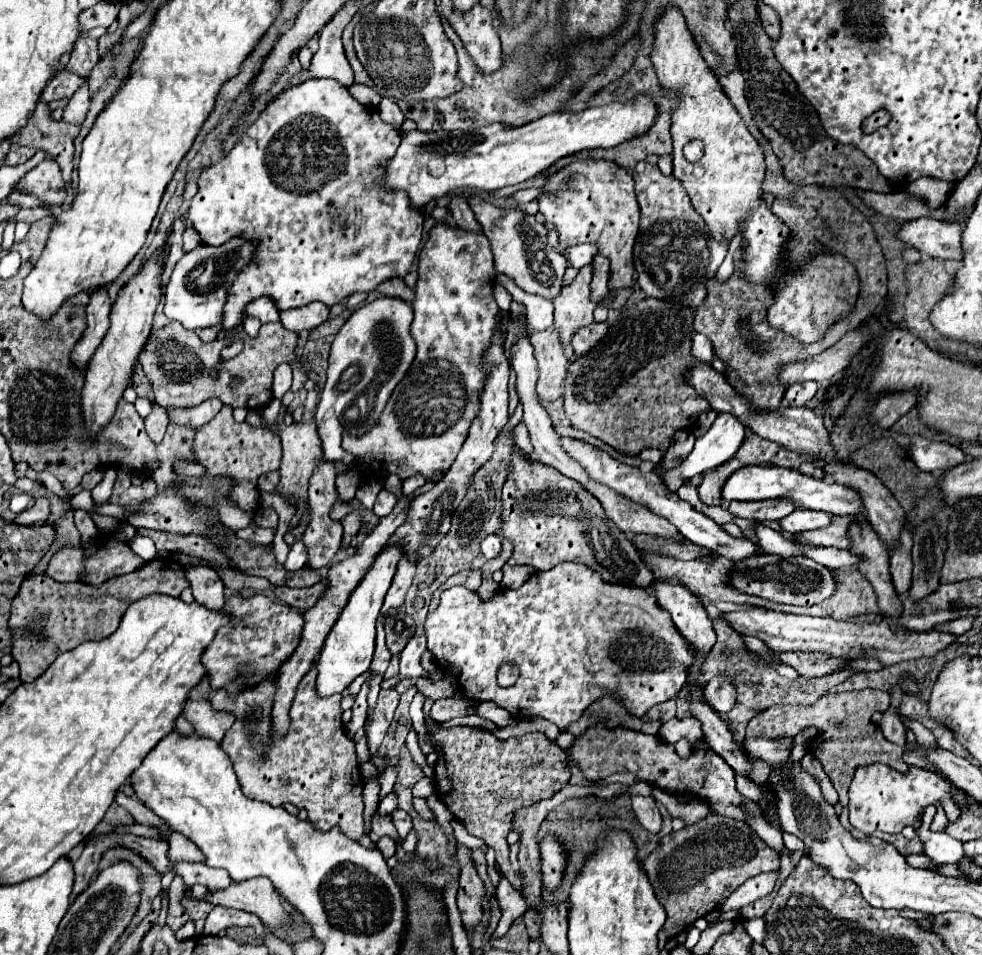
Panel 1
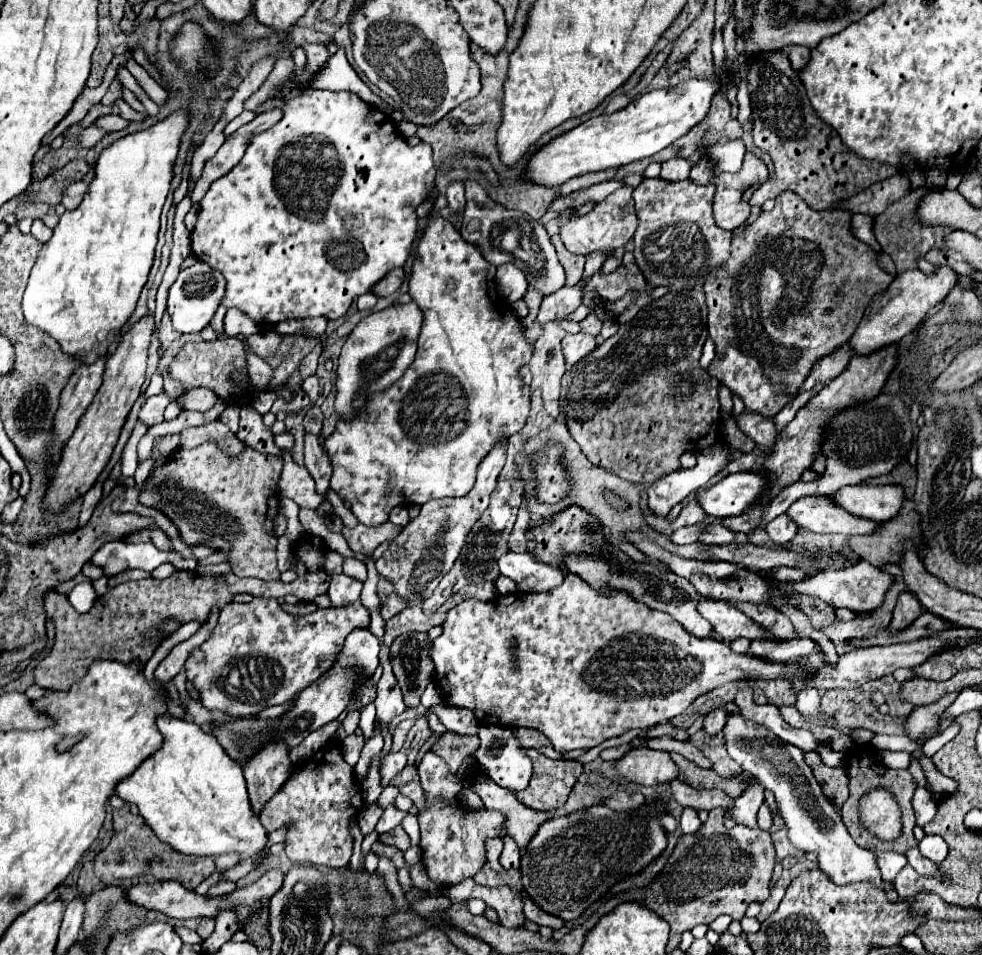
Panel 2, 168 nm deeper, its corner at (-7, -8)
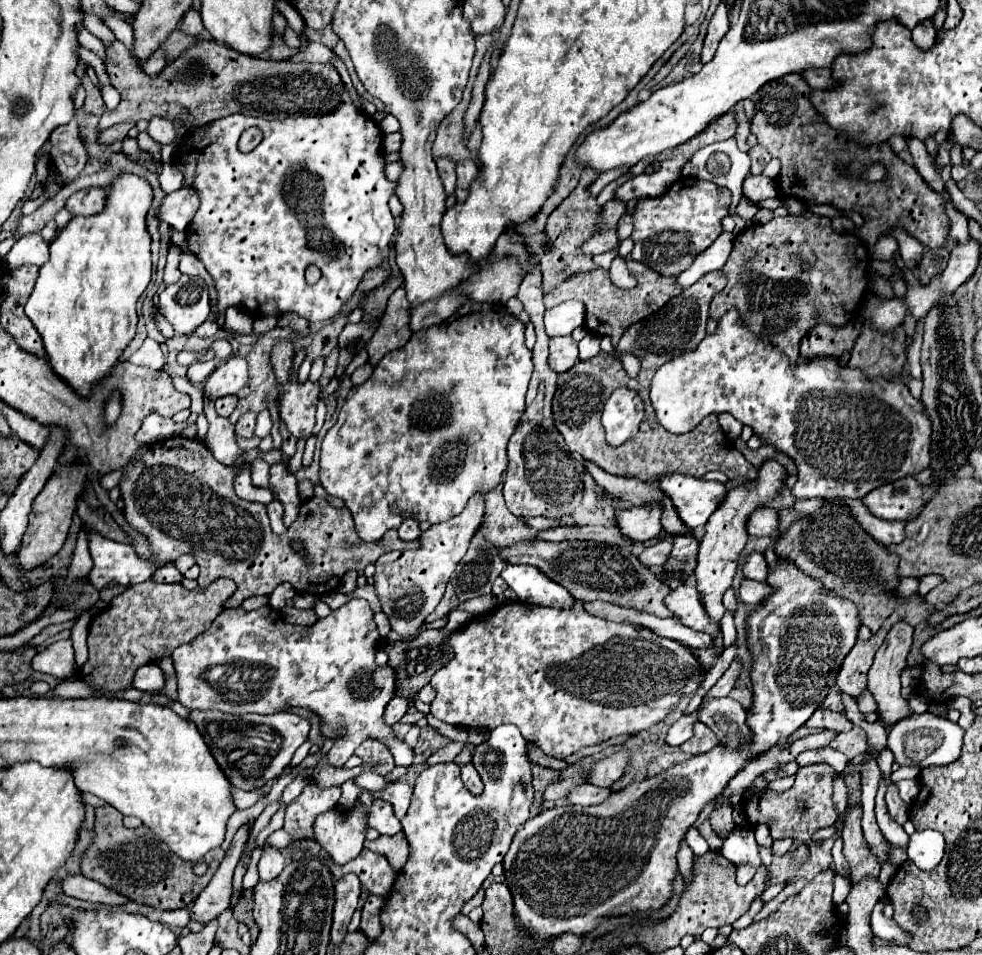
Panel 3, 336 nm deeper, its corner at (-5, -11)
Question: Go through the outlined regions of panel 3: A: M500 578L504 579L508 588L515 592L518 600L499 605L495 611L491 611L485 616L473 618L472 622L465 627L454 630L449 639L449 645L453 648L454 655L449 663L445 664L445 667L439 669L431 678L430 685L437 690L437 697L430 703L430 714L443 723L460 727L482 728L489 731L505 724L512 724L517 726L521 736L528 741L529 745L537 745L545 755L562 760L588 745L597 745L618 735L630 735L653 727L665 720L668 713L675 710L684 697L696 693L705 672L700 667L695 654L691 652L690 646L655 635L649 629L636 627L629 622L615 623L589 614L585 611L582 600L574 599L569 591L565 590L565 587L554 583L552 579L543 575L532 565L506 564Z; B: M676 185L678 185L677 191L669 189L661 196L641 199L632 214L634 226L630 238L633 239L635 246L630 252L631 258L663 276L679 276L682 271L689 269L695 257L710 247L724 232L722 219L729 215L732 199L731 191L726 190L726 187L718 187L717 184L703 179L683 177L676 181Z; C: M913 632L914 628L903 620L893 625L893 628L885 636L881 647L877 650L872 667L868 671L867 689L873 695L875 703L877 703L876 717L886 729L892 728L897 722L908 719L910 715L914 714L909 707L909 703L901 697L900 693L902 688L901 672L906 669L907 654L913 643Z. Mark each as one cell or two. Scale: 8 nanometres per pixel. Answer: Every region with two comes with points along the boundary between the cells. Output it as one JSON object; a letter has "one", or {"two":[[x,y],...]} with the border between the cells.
{"A":{"two":[[518,600],[557,608],[572,606],[576,600]]},"B":"one","C":"one"}

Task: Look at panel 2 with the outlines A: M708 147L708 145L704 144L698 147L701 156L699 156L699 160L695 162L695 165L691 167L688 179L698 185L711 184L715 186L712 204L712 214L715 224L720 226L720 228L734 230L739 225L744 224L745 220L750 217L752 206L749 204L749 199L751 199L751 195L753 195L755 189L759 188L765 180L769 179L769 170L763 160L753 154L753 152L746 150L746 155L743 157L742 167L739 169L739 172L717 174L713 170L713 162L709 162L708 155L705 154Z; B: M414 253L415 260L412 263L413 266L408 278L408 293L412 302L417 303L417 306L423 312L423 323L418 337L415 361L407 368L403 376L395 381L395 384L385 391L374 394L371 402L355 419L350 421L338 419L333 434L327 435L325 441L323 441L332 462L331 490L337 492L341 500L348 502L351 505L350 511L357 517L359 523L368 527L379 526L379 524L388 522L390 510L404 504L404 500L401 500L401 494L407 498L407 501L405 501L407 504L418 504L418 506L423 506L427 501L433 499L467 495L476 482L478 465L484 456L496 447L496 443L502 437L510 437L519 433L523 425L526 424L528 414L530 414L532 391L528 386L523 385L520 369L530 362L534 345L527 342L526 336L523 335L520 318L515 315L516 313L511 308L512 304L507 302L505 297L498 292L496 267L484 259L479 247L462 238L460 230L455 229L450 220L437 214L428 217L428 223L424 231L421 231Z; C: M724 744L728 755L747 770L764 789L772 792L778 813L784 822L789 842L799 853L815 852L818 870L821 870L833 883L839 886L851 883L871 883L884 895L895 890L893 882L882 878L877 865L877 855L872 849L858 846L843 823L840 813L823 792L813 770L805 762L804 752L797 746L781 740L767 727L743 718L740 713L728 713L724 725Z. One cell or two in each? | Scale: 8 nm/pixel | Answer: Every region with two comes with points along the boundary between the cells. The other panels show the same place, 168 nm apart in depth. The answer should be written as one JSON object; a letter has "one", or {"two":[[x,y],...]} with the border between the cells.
{"A":"one","B":"one","C":"one"}

